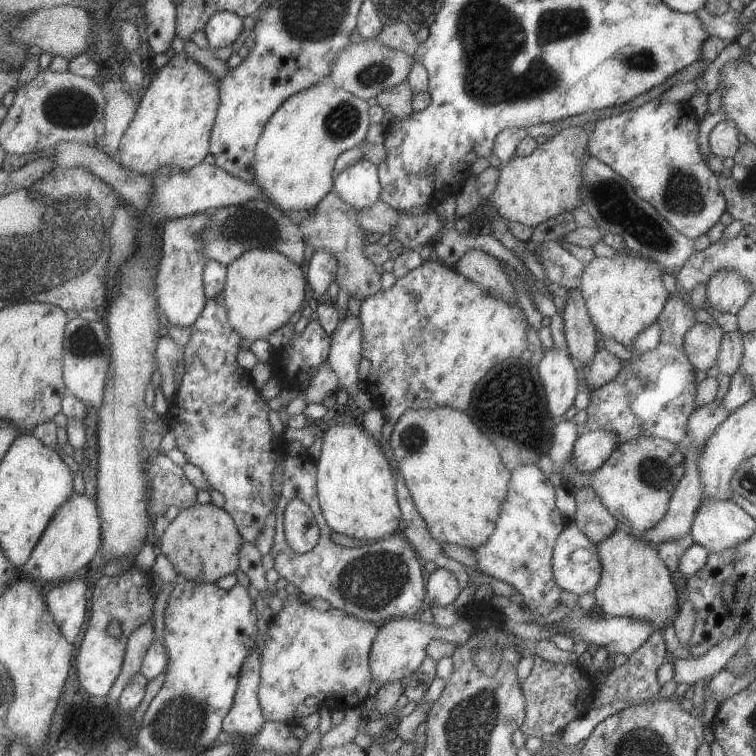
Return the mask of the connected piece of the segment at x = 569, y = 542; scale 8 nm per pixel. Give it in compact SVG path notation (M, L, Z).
M575 522L566 524L564 530L558 535L554 545L552 562L556 582L562 591L582 596L596 590L602 574L597 546L581 531L581 528L578 528Z

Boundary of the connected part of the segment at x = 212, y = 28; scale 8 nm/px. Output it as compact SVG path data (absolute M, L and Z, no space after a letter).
M230 11L215 12L205 24L203 31L207 36L209 48L222 48L233 45L245 28L242 17Z

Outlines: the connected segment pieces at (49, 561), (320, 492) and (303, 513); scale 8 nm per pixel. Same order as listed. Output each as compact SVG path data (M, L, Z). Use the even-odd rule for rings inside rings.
M74 493L51 516L40 540L22 567L22 575L46 588L67 581L92 560L100 543L101 522L95 500L86 493Z
M334 421L322 434L317 466L317 495L329 527L358 540L374 542L399 532L401 508L396 478L383 448L361 424Z
M293 498L285 508L285 537L292 550L307 553L317 544L321 532L313 510L303 500Z

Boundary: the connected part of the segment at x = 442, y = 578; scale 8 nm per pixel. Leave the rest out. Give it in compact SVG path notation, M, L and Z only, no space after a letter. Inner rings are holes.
M437 567L431 574L426 575L426 590L430 604L448 606L453 603L461 591L455 573L450 572L447 568Z

